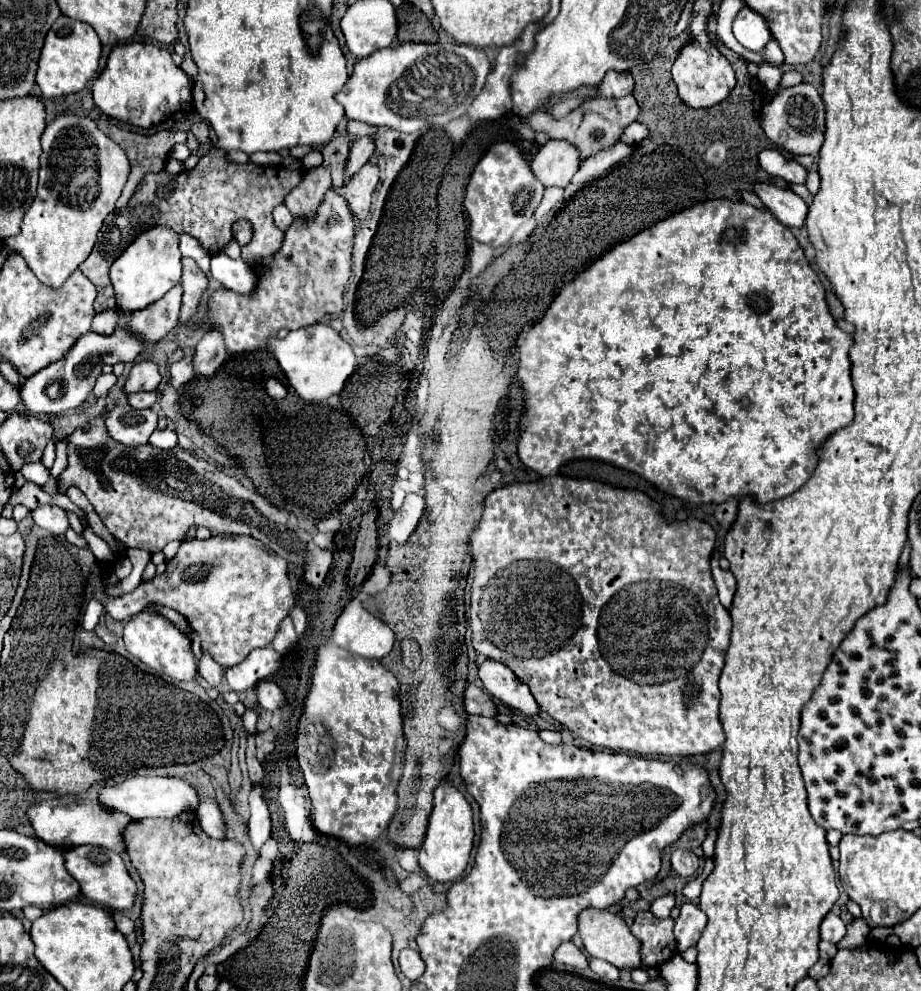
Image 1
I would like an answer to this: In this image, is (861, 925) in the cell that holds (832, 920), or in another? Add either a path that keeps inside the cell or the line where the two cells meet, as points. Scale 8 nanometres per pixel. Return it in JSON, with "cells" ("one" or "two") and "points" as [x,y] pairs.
{"cells":"two","points":[[837,945],[843,939],[843,936],[846,934],[846,925]]}

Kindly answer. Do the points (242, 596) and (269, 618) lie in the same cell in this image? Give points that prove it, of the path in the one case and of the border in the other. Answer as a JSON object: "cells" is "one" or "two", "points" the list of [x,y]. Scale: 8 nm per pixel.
{"cells":"one","points":[[255,608]]}

